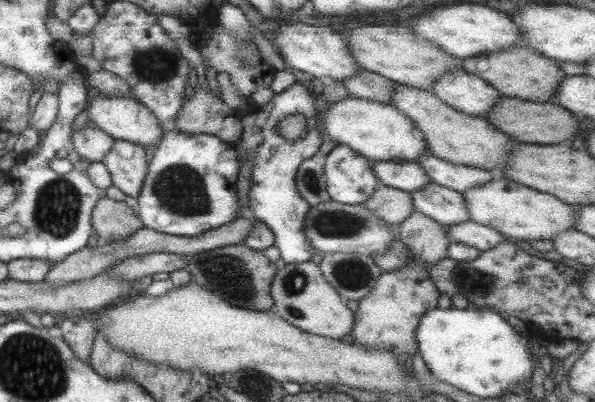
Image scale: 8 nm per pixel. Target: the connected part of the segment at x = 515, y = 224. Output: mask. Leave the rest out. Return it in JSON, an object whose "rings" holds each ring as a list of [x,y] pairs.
{"rings":[[[511,178],[493,179],[479,186],[473,186],[462,192],[465,206],[469,210],[471,221],[495,228],[497,232],[519,240],[547,240],[567,229],[575,228],[576,204],[567,204],[557,196],[539,192],[523,184],[517,184]]]}

